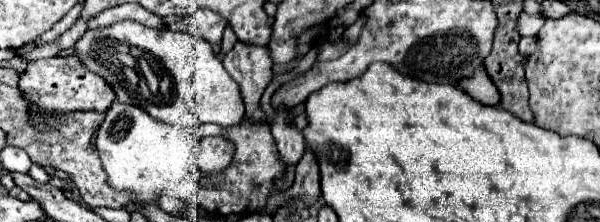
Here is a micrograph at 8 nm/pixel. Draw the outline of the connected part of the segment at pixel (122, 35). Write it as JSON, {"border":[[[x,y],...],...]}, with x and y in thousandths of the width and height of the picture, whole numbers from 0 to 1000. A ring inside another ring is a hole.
{"border":[[[205,90],[175,135],[145,135],[122,216],[102,243],[122,234],[152,324],[175,351],[198,459],[238,486],[255,541],[305,577],[328,577],[345,550],[378,577],[405,550],[408,468],[398,387],[338,171]]]}

